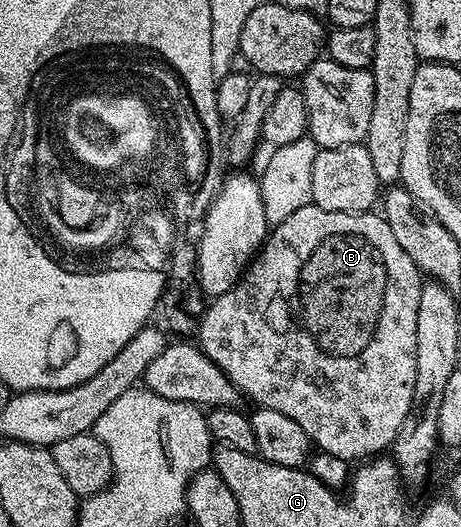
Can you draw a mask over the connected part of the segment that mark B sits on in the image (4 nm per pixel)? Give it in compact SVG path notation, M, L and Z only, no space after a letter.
M310 204L299 208L299 212L287 216L287 220L272 227L265 245L257 251L237 283L206 305L205 312L199 319L195 338L203 353L220 366L221 371L237 385L238 391L244 397L246 394L251 401L257 402L253 404L260 409L283 412L283 416L295 420L295 424L303 428L310 443L320 453L339 456L350 463L356 458L369 460L392 447L403 420L407 420L407 412L415 396L415 323L419 316L422 285L421 271L411 260L411 256L403 252L380 213L327 212Z

